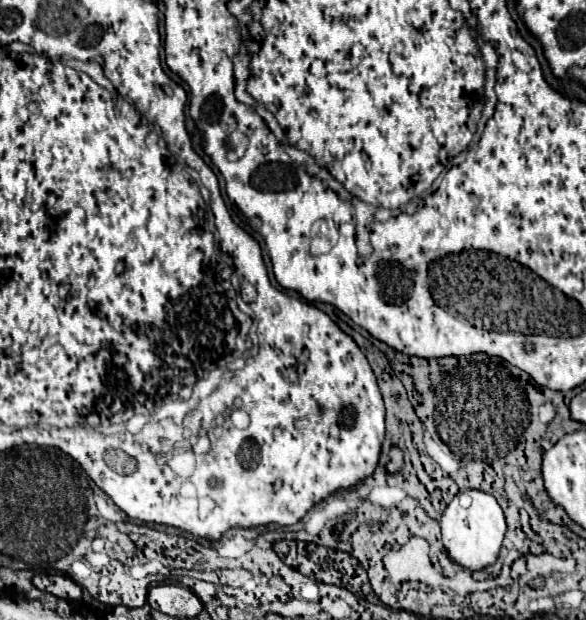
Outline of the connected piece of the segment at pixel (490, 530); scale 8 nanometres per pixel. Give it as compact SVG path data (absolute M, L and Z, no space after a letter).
M461 490L453 502L447 506L443 518L441 518L441 534L443 534L443 546L449 554L449 558L459 564L465 570L485 570L491 564L495 564L503 536L505 536L507 524L501 506L497 500L481 490Z

